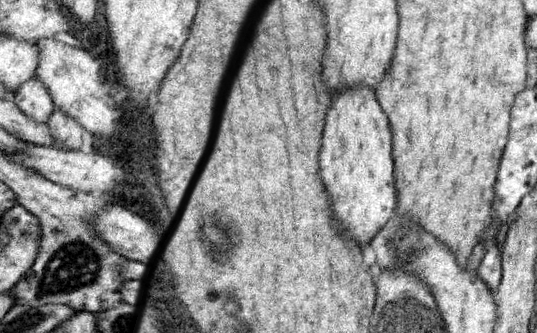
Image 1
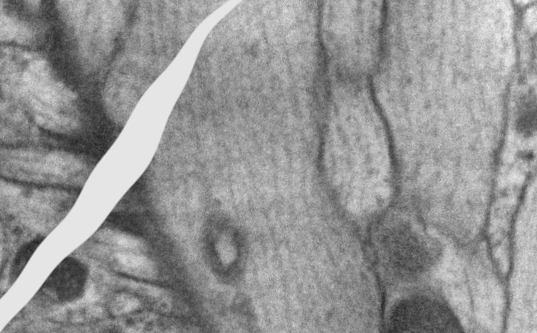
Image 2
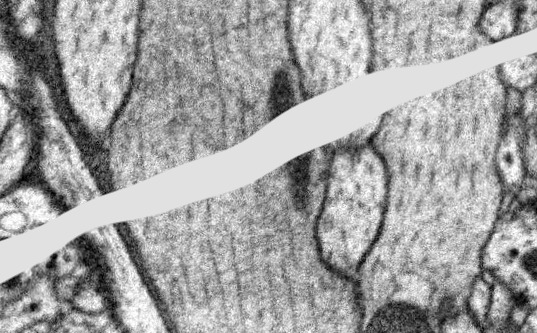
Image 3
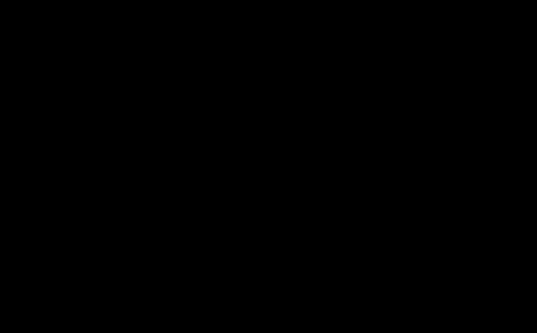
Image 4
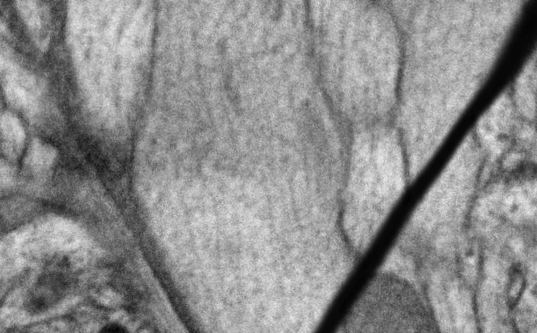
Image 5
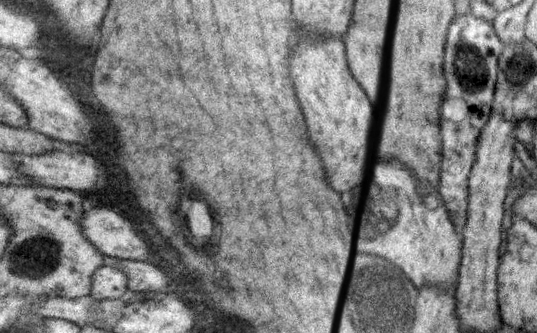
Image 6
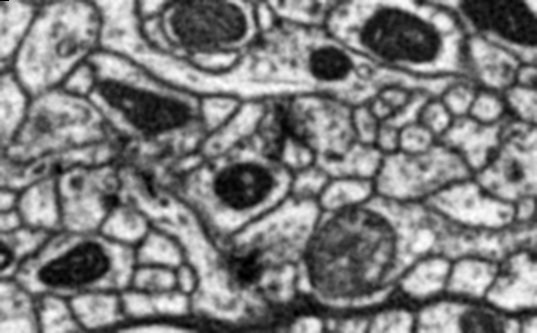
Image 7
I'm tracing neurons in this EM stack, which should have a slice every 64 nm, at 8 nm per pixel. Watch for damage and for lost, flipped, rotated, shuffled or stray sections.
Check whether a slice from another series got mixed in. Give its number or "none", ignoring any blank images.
7

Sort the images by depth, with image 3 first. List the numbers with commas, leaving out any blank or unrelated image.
3, 5, 1, 2, 6

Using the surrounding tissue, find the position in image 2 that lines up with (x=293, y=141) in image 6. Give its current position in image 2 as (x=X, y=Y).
(x=308, y=164)

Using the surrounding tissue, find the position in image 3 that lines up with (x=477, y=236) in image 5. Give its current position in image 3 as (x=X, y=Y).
(x=489, y=266)

